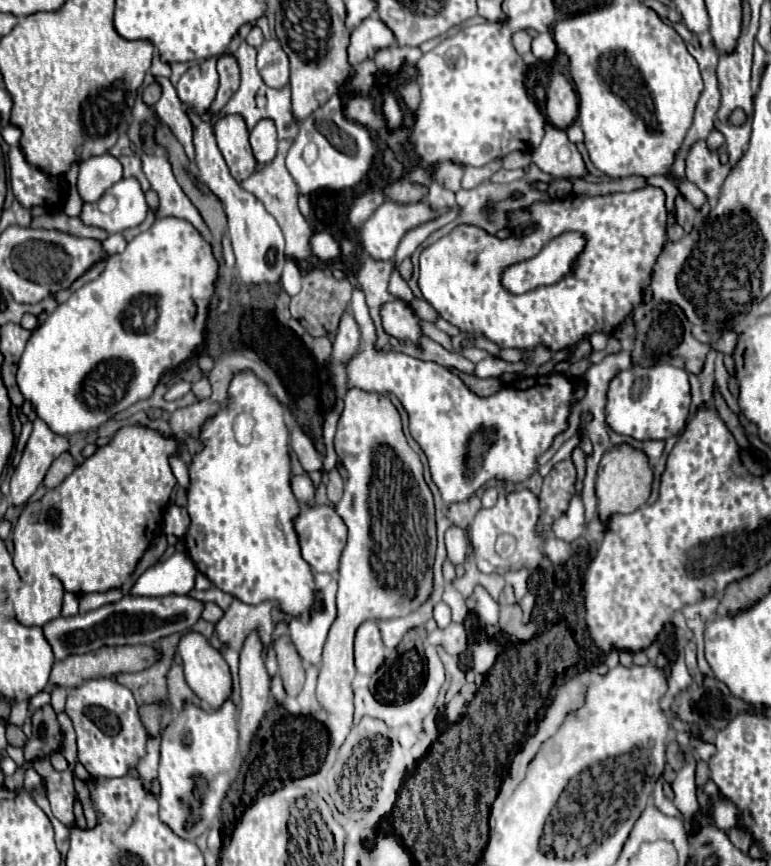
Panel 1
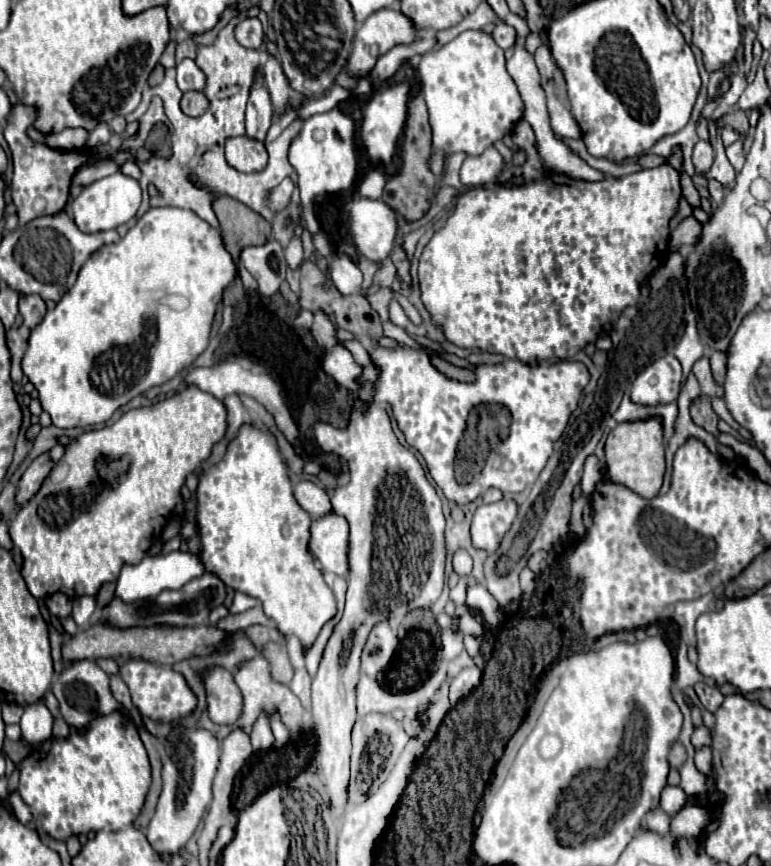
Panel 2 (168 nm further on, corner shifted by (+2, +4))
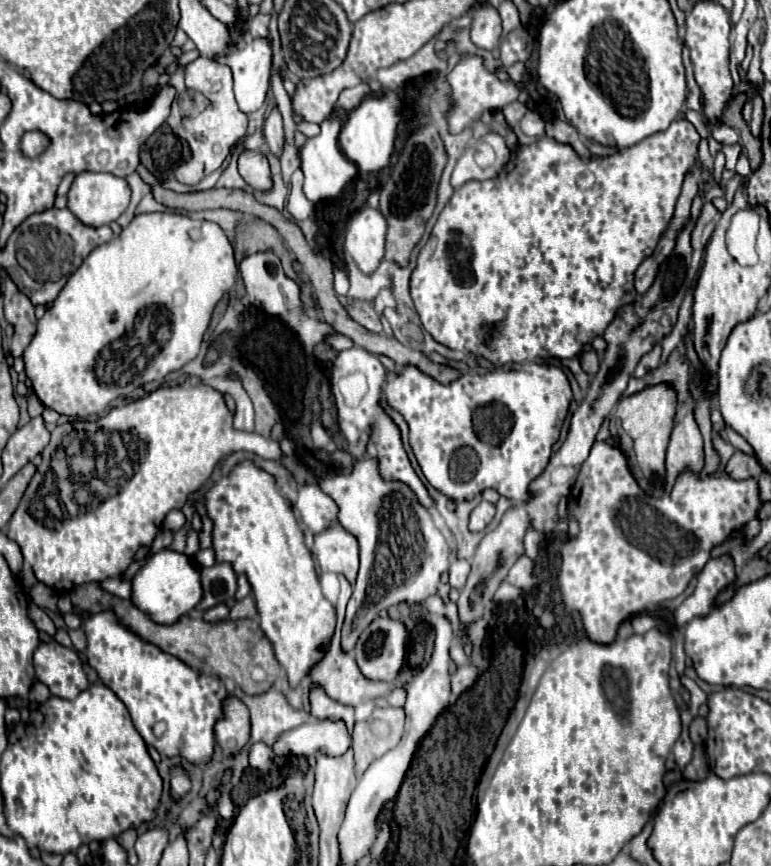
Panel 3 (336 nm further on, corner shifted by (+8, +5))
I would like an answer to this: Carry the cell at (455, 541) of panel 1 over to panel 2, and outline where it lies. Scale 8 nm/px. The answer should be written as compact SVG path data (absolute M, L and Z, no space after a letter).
M459 549L455 553L455 557L453 557L453 569L455 569L455 573L459 577L467 577L467 575L471 575L471 567L473 567L473 561L471 561L469 553L463 551L463 549Z

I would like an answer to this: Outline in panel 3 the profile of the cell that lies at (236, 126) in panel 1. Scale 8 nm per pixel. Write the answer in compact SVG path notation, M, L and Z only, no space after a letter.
M243 150L239 154L239 174L255 190L271 188L271 172L265 154L259 150Z

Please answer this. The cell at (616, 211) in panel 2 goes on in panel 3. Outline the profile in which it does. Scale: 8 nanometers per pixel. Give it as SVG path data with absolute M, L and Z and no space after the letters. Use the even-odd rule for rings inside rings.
M675 120L675 122L673 122L667 130L663 130L663 132L653 134L653 136L645 138L643 142L639 142L639 144L635 144L635 146L631 146L631 148L625 148L625 150L617 152L615 156L593 158L591 162L583 162L583 160L575 154L575 150L573 150L571 146L567 146L567 144L559 144L559 142L555 142L553 138L547 138L547 136L543 136L541 140L537 140L537 142L533 142L533 144L529 144L529 146L521 146L521 150L519 150L513 158L512 152L510 152L510 149L507 147L507 150L509 150L509 162L507 162L507 166L501 168L501 172L499 172L495 178L485 180L485 182L467 182L467 184L463 184L463 186L459 186L459 188L453 188L453 194L451 194L451 198L447 200L445 208L443 208L443 210L441 210L436 216L437 221L435 222L435 226L433 226L433 230L431 230L427 244L421 248L421 254L419 254L419 258L417 258L417 266L415 266L413 274L411 274L411 298L413 298L413 302L415 302L415 308L417 308L417 314L419 314L419 318L421 318L423 328L425 328L425 330L427 330L427 332L429 332L439 344L443 344L443 346L447 346L447 348L451 348L451 350L473 352L473 354L477 354L477 356L481 356L481 358L485 358L485 360L489 360L489 362L493 362L493 364L511 364L511 362L521 364L521 362L525 362L525 360L547 360L547 358L573 358L573 356L579 356L583 344L593 342L595 336L601 336L601 334L605 332L605 328L611 324L611 318L615 316L615 310L617 310L619 306L625 306L627 302L635 302L637 292L635 292L635 286L633 286L633 274L635 274L635 270L639 268L639 264L645 260L645 256L651 256L651 254L653 254L653 250L655 250L657 244L659 244L661 234L667 230L667 226L669 226L669 222L671 222L671 218L673 218L673 214L675 214L675 204L677 204L677 198L679 198L679 194L681 194L683 178L685 178L685 174L687 174L687 172L693 168L693 164L695 164L697 144L699 144L699 134L695 132L693 124L687 122L687 120ZM590 170L593 172L593 176L595 176L595 184L593 184L591 188ZM583 188L585 188L585 190L583 190ZM551 206L553 206L553 208L551 208ZM453 236L455 236L455 238L453 238ZM449 242L451 242L451 246L449 246ZM449 252L451 252L451 254L455 254L455 252L463 252L461 256L459 256L459 254L455 256L457 262L459 262L459 260L463 262L463 264L457 266L457 272L455 272L455 264L449 260ZM465 252L467 252L467 254L465 254ZM465 264L467 264L469 268L467 268ZM471 272L473 272L473 276L471 276ZM457 278L459 278L459 280L457 280Z

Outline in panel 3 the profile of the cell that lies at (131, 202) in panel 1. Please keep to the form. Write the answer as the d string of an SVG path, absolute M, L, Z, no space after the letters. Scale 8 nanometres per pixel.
M81 172L71 184L71 190L67 194L69 210L85 224L85 226L105 226L115 222L129 206L131 200L131 188L125 178L119 178L109 172Z

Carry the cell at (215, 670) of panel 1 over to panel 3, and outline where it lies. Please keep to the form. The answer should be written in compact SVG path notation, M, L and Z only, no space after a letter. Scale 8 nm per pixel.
M237 696L223 700L223 718L215 722L215 738L225 756L235 756L249 740L249 710Z

